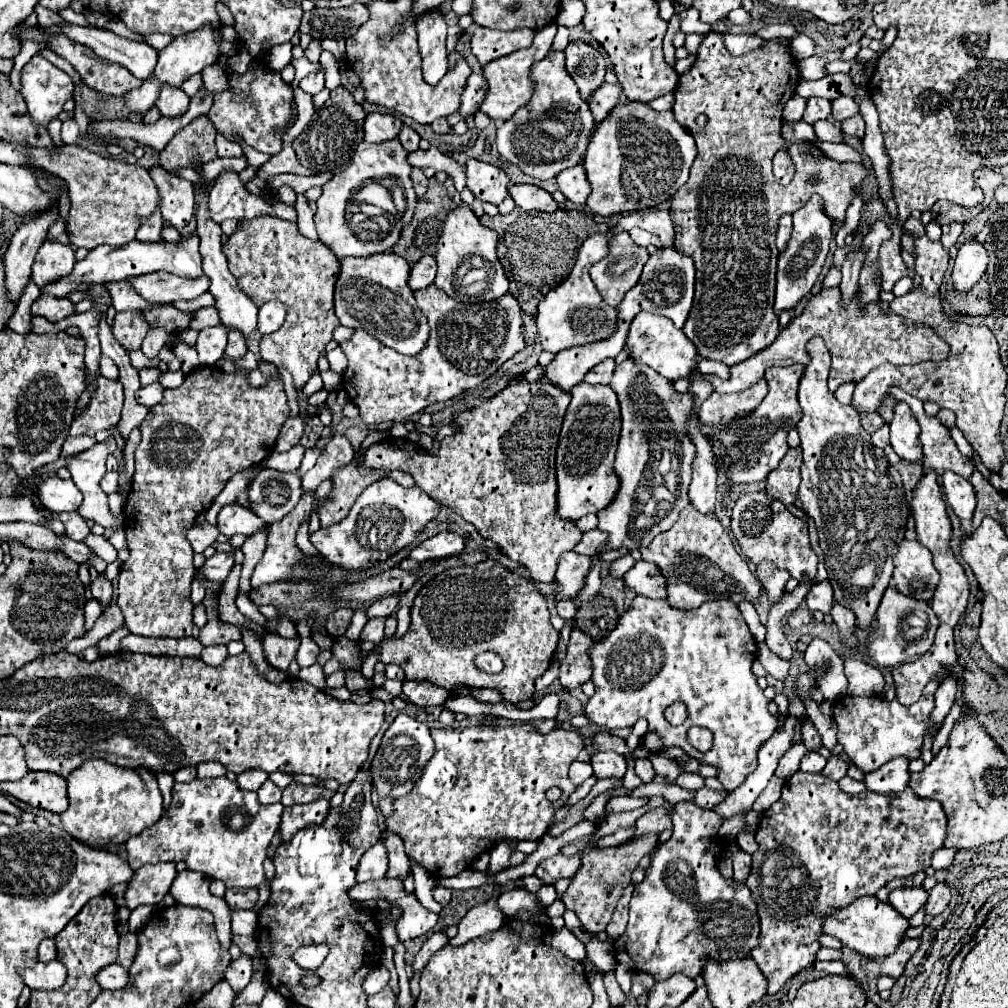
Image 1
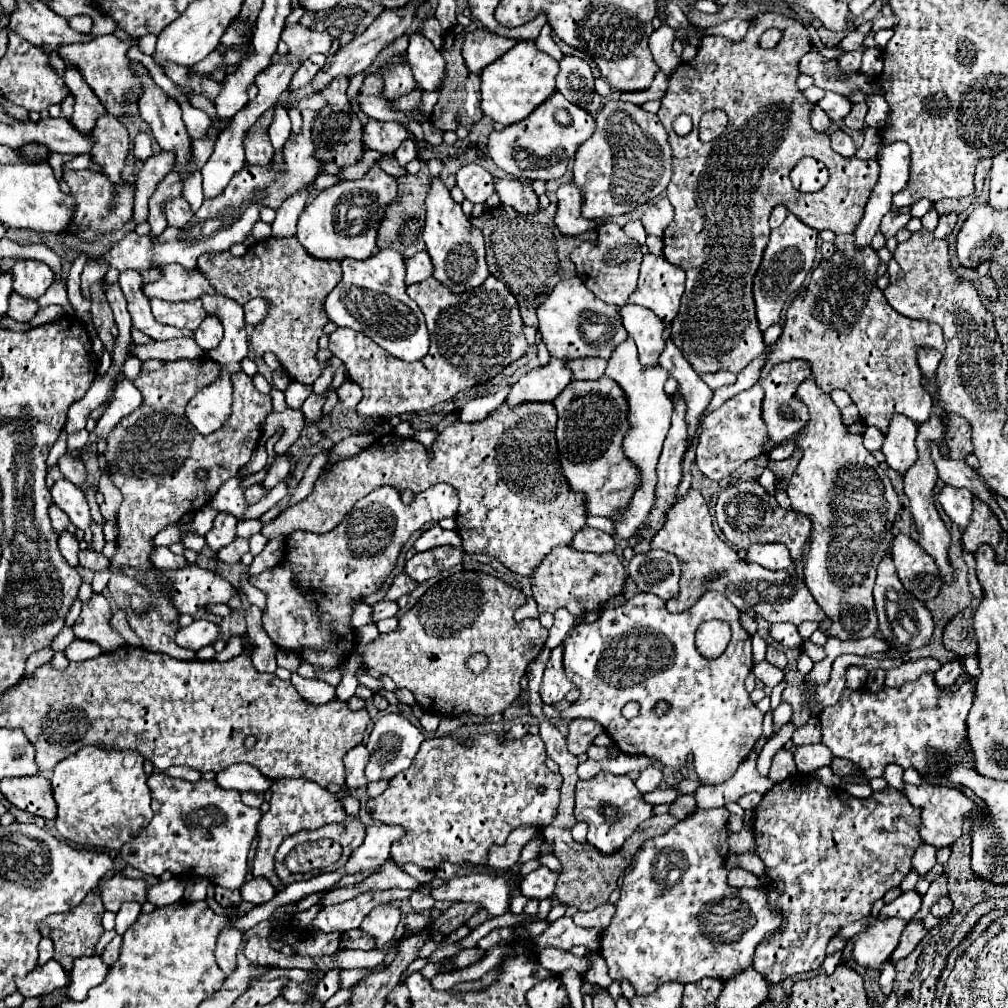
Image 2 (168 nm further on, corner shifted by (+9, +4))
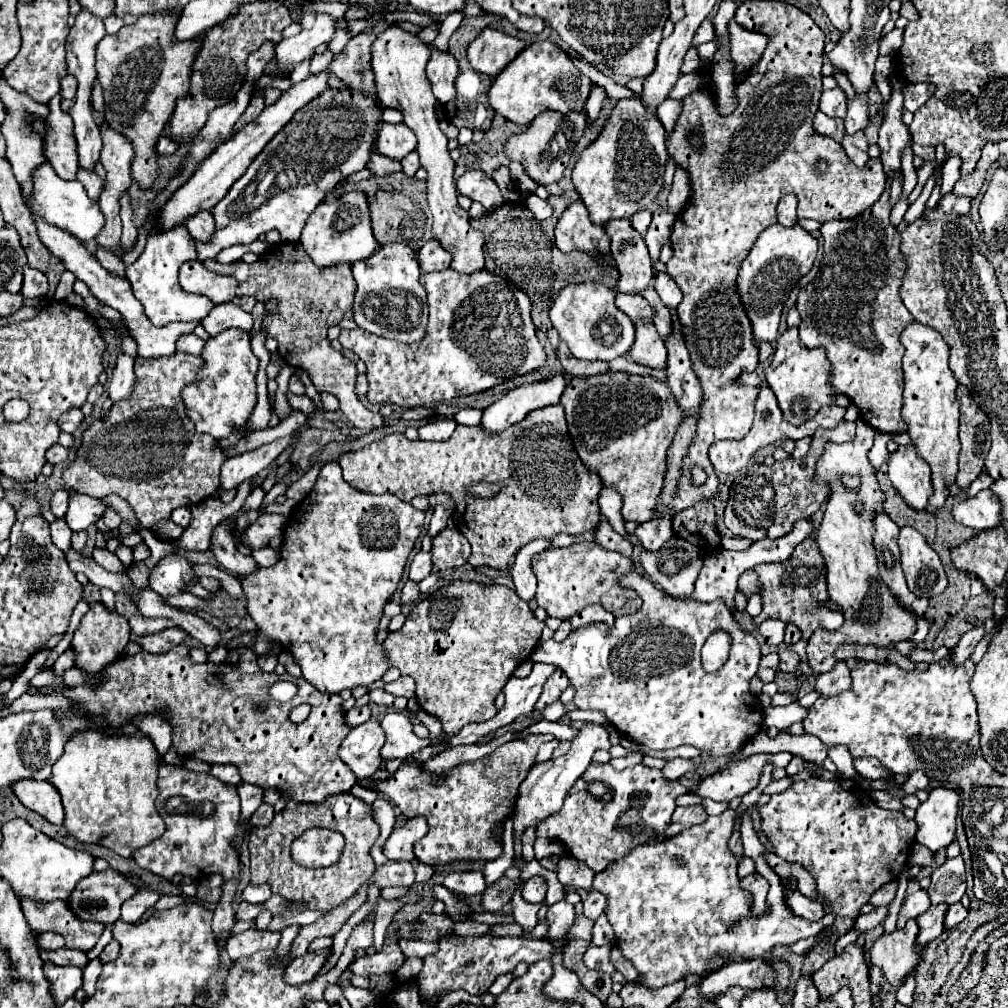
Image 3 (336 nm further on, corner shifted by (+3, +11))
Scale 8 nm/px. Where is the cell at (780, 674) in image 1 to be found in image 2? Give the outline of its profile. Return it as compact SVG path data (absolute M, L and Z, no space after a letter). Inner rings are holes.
M761 661L753 667L753 675L757 679L761 679L767 687L775 687L779 685L783 679L785 679L785 671L783 669L777 669L775 665L771 665L769 661Z

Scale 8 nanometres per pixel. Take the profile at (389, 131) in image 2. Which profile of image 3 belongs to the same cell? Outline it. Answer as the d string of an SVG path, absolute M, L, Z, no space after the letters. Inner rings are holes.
M383 122L381 130L379 130L379 138L377 138L379 154L393 158L393 160L403 160L415 148L417 148L417 140L415 140L415 134L411 132L411 128L407 128L405 124Z

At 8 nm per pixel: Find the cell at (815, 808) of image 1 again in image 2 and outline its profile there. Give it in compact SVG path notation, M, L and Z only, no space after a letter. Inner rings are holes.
M793 775L783 783L773 785L753 811L753 839L755 851L765 863L769 885L759 885L767 893L771 907L779 909L781 927L767 935L757 945L753 955L753 969L759 971L767 983L781 983L785 977L819 969L825 959L825 947L841 927L869 917L871 905L889 889L899 887L903 877L913 869L913 855L923 845L919 835L921 809L913 807L905 795L893 787L875 791L867 799L857 799L837 787L823 785L815 775ZM771 873L789 873L789 887L771 877Z

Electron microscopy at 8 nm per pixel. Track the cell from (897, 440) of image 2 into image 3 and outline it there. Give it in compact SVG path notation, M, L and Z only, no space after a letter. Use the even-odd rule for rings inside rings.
M899 446L899 450L891 454L887 474L905 504L917 512L925 512L929 496L933 494L931 468L923 458L919 458L915 446Z

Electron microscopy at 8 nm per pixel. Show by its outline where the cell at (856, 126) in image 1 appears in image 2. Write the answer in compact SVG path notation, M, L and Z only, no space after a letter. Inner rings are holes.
M855 103L849 111L849 115L843 119L845 127L863 129L865 127L865 113L867 113L867 105L865 103Z

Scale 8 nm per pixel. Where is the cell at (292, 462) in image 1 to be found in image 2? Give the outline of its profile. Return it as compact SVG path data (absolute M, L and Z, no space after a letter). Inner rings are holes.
M275 455L273 463L267 467L267 475L263 479L263 485L267 489L273 489L281 479L285 479L289 475L289 469L291 469L291 465L289 465L287 455Z

